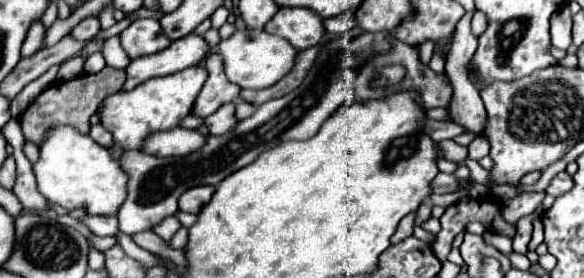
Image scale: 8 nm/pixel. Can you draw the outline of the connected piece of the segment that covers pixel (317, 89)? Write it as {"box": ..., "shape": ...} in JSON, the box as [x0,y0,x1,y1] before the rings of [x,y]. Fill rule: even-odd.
{"box":[119,32,389,234],"shape":[[[389,32],[367,34],[353,38],[345,50],[345,40],[335,36],[329,38],[321,48],[321,54],[307,74],[305,82],[283,98],[269,100],[257,106],[255,114],[247,120],[241,120],[235,130],[225,136],[209,136],[207,144],[185,156],[185,158],[157,158],[145,154],[141,150],[125,150],[121,154],[121,166],[129,174],[129,194],[123,206],[119,208],[119,230],[121,234],[135,234],[143,230],[151,230],[157,222],[177,212],[179,196],[193,186],[211,184],[217,186],[223,178],[237,172],[239,168],[251,164],[261,152],[283,144],[285,140],[307,140],[311,138],[321,124],[347,100],[355,100],[353,96],[353,78],[357,68],[367,62],[373,54],[389,48]]]}

